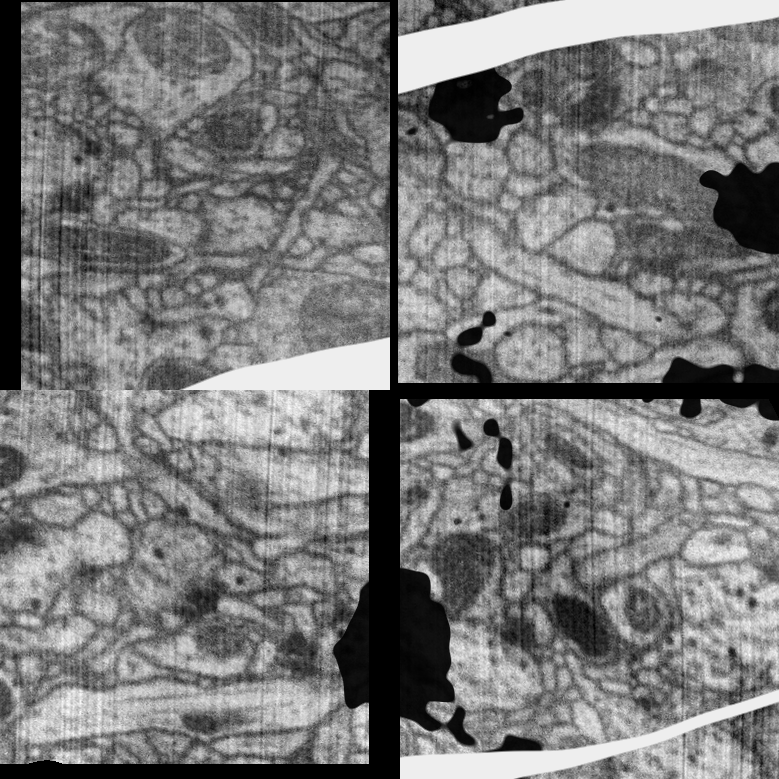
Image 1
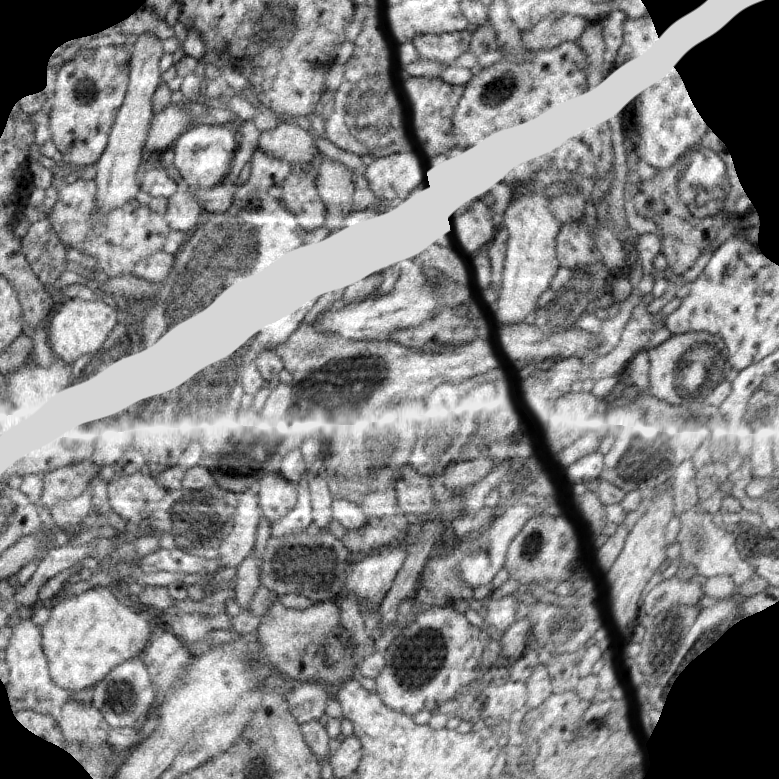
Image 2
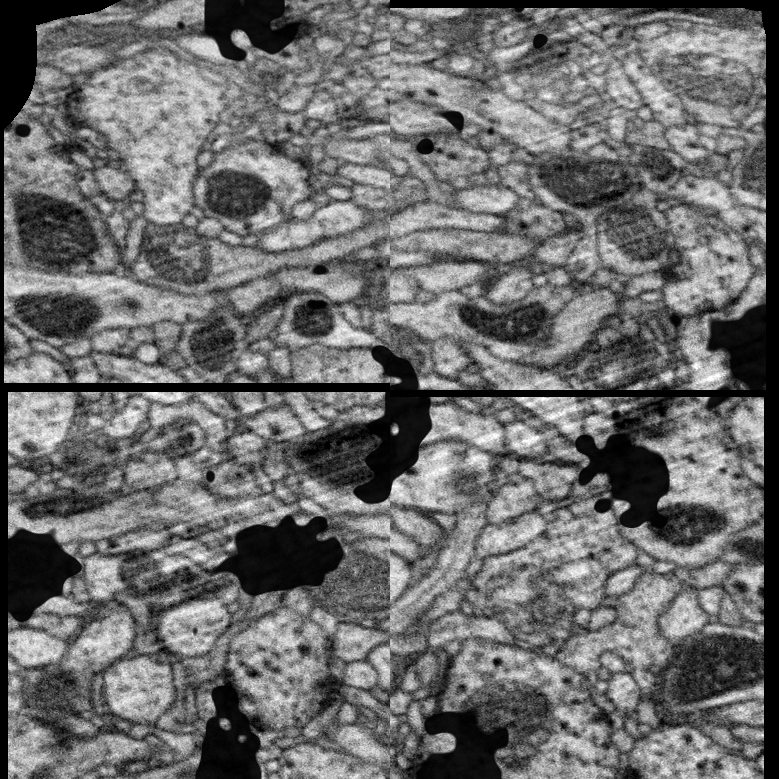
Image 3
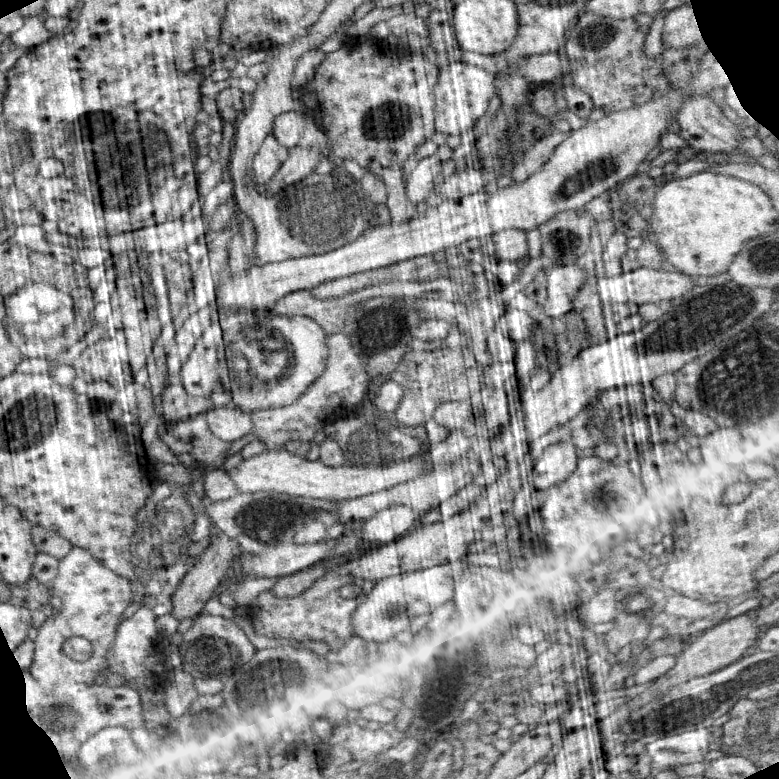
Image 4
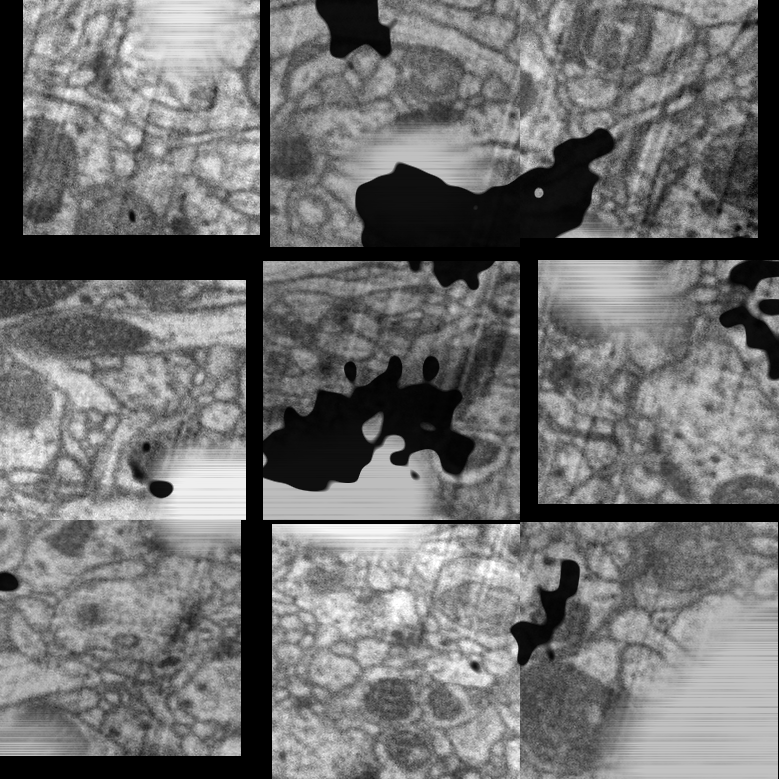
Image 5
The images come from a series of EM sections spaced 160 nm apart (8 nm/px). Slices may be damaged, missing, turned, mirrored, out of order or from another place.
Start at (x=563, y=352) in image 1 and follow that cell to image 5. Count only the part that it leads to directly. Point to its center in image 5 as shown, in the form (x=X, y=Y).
(x=647, y=675)

